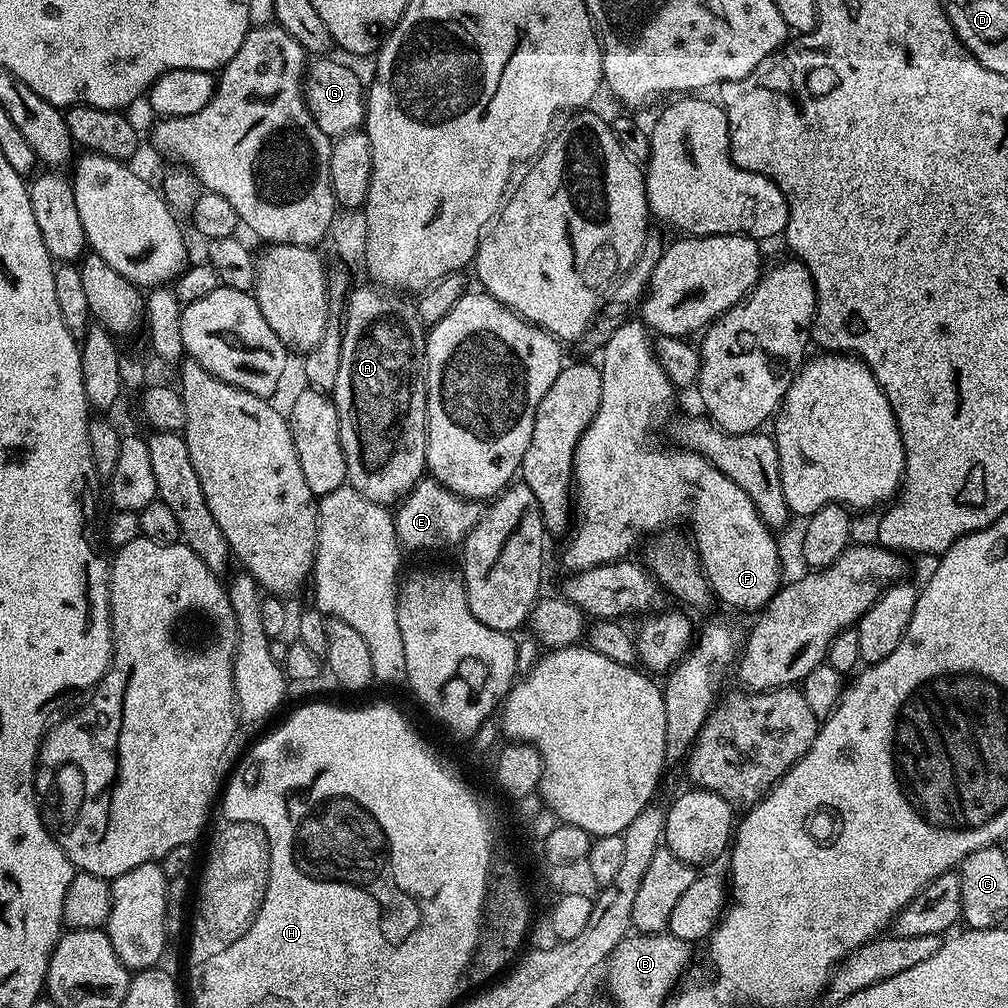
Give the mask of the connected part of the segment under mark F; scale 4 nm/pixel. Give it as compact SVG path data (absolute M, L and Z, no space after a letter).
M628 318L621 322L614 334L610 334L599 353L602 402L598 402L598 414L594 414L590 426L586 426L574 454L574 523L567 537L568 545L564 548L564 564L569 573L574 573L625 559L631 553L628 551L647 532L659 533L660 524L668 524L679 516L688 516L692 523L690 540L713 597L732 608L759 613L782 587L777 537L764 524L755 502L746 491L706 458L676 446L652 448L652 420L667 418L674 393L673 384L659 364L653 345L648 325L639 318Z

